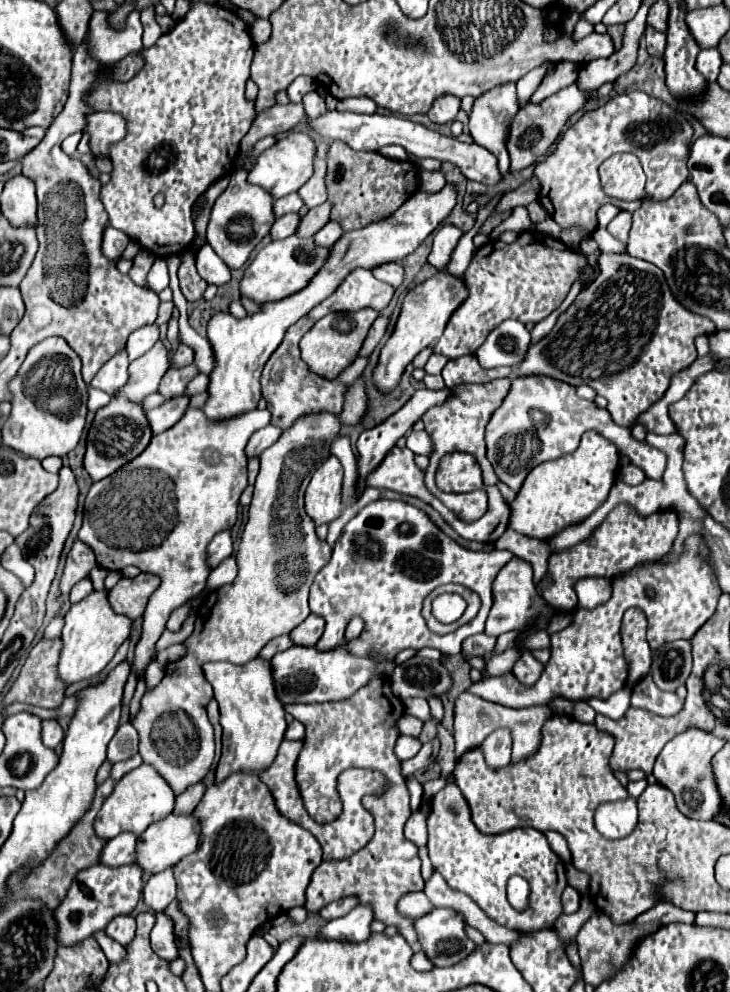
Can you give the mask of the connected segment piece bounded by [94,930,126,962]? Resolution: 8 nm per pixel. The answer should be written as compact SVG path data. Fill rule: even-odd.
M102 930L102 932L96 932L94 938L96 938L96 942L102 946L108 962L120 962L120 960L126 956L124 946L120 946L116 940L110 940L110 936L106 936L104 930Z

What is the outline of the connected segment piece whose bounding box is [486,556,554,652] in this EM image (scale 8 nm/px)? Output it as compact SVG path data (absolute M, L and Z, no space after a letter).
M514 556L502 570L500 574L496 576L494 580L494 586L492 586L492 594L494 594L494 606L490 610L490 616L486 620L486 634L488 636L500 636L504 632L518 632L518 642L516 642L516 648L522 648L524 650L536 650L536 648L548 648L550 646L550 636L546 630L536 630L532 634L526 634L532 630L532 624L534 620L542 618L542 616L552 616L554 610L542 602L542 598L538 596L538 590L536 590L536 584L532 580L532 566Z

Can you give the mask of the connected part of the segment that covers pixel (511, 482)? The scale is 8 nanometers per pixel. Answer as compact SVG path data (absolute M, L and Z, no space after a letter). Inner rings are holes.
M518 376L512 380L510 394L504 398L502 406L494 412L492 420L486 426L488 460L494 466L500 482L518 492L524 478L534 466L574 452L580 436L592 428L614 442L618 452L628 456L632 464L642 468L648 478L662 478L666 470L664 452L648 446L646 442L634 440L630 428L614 424L608 410L602 410L594 402L578 398L574 386L550 376Z

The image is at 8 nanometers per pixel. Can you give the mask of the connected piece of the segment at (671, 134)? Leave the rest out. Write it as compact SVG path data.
M644 92L618 94L610 98L604 106L586 112L556 144L556 150L536 164L534 174L538 176L542 188L538 192L538 202L562 228L580 224L586 230L598 226L596 212L602 204L614 204L620 210L634 212L640 208L640 200L626 202L604 194L600 186L598 168L604 160L618 152L632 152L640 158L646 172L646 192L654 200L668 200L678 186L688 180L688 154L694 128L680 110L670 108L666 102L656 100Z

